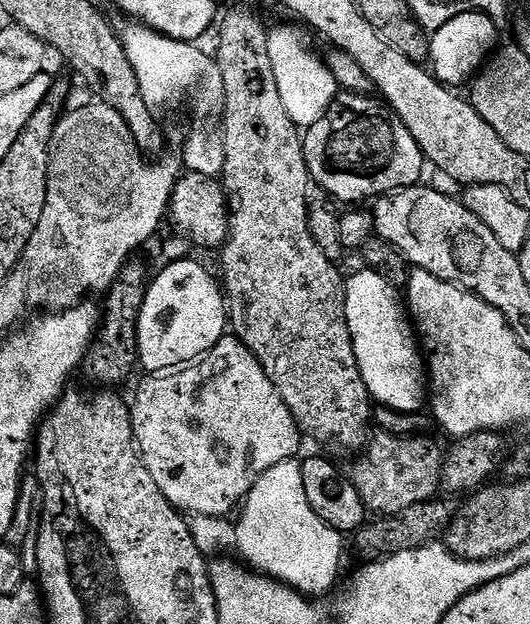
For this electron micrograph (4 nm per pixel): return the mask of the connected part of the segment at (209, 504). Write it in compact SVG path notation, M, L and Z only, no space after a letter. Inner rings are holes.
M229 333L200 359L168 373L153 373L131 399L133 438L155 485L167 501L190 516L225 515L244 500L267 469L294 458L302 432L293 414L266 377L261 363L236 335Z

